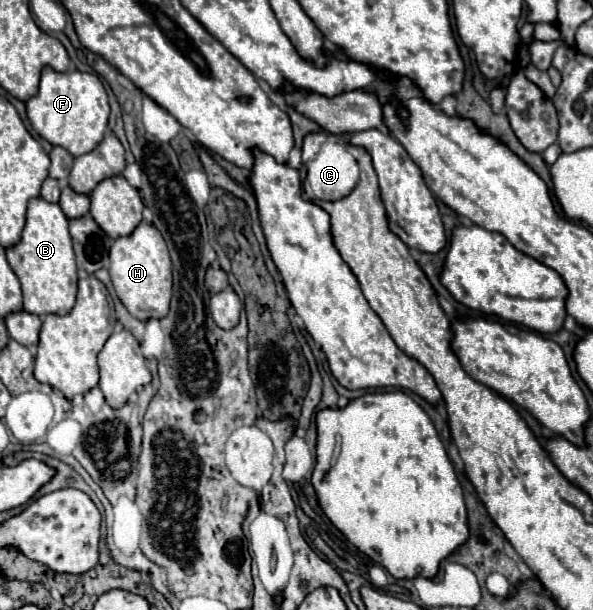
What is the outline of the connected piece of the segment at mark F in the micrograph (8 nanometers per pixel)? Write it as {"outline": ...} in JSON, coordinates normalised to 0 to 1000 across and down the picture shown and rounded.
{"outline":[[[76,111],[69,121],[66,154],[46,164],[46,193],[56,213],[89,239],[110,243],[123,259],[147,252],[167,239],[180,216],[184,170],[180,151],[160,121],[147,118],[93,118]]]}

